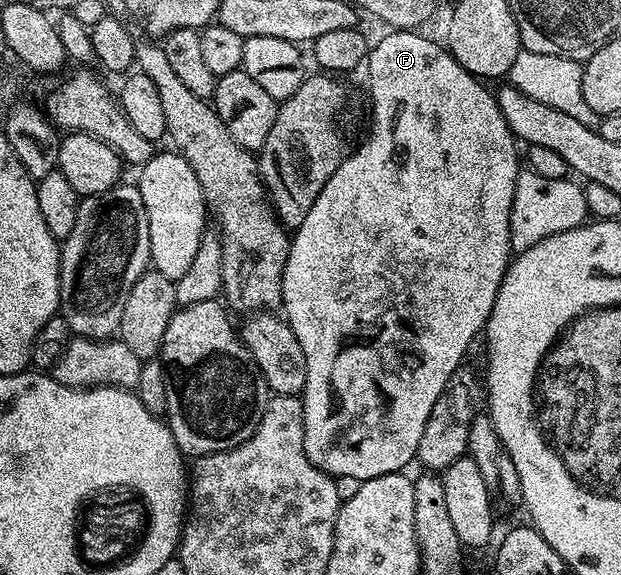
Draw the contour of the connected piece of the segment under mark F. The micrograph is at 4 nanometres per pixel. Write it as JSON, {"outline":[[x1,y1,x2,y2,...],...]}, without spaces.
{"outline":[[388,30,385,33,385,36,377,44,375,41,371,45,366,61,366,69,368,68,368,92,372,95,372,125,368,128,368,137,349,156,347,153,341,159,338,170,334,170,334,174,330,174,330,182,326,182,326,186,322,186,322,194,318,194,318,202,314,202,314,206,310,206,310,214,306,214,306,222,302,222,302,226,295,229,294,235,291,237,288,245,288,257,286,258,284,277,282,278,282,290,280,291,283,315,286,317,288,325,294,330,294,338,298,338,298,346,302,346,302,354,306,354,306,386,302,393,306,458,310,458,310,462,314,462,314,466,318,466,333,478,345,476,346,478,358,478,361,482,370,478,378,478,382,474,404,472,407,469,407,464,410,462,413,463,416,460,418,442,422,442,422,430,426,430,426,418,430,418,430,410,434,410,434,402,438,402,438,398,448,389,448,385,451,384,452,377,461,371,462,365,460,363,463,362,464,355,467,354,468,347,472,344,472,339,479,332,481,335,487,329,488,319,494,310,494,298,498,298,498,290,502,286,502,278,506,274,508,265,514,256,512,239,510,238,510,210,512,209,516,180,522,171,522,156,521,153,520,156,516,153,518,141,512,135,510,126,498,106,493,89,488,89,491,87,481,77,473,76,472,73,466,71,452,57,452,53,448,51,447,47,441,41,439,44,438,41,431,40,428,36,423,36,423,31]]}

